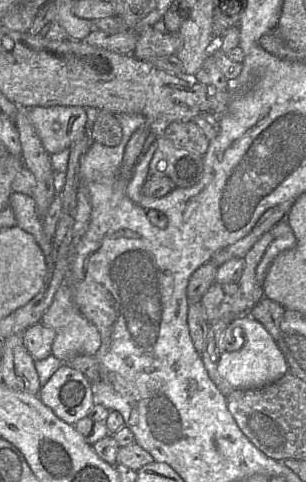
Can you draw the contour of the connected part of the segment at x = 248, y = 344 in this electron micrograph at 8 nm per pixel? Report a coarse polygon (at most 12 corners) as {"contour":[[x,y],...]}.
{"contour":[[250,316],[223,335],[218,372],[234,388],[270,385],[288,364]]}

